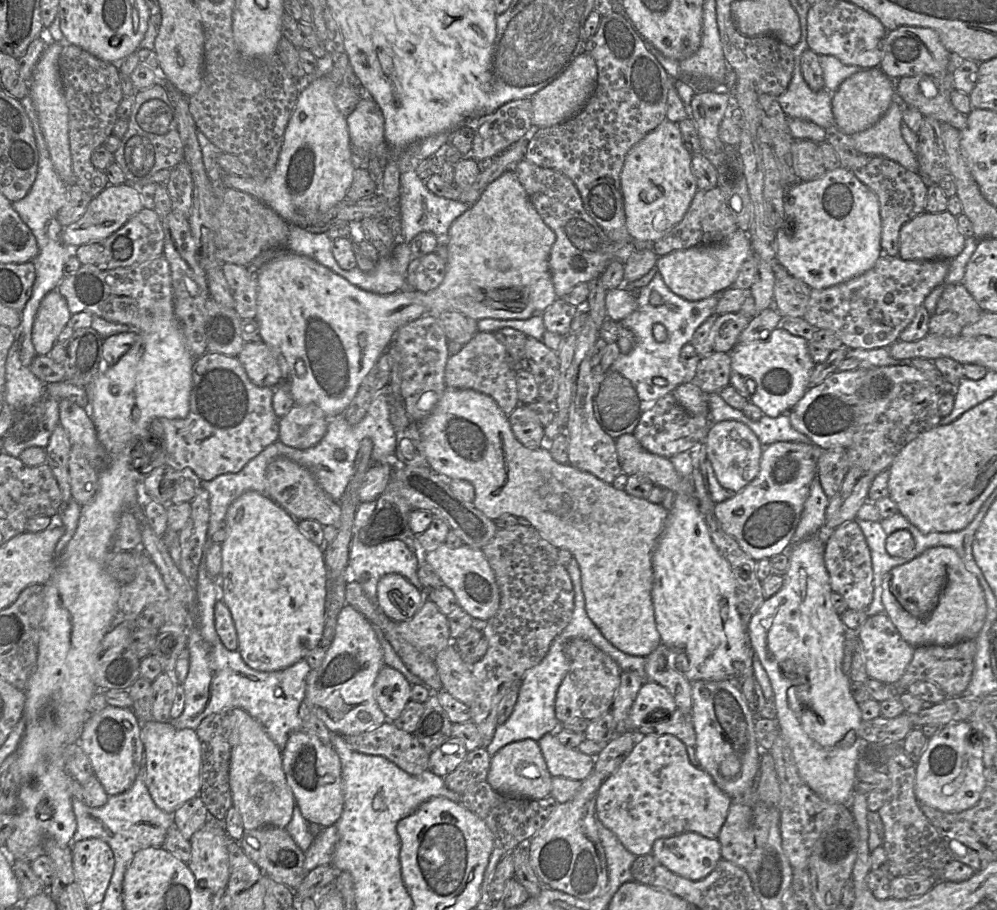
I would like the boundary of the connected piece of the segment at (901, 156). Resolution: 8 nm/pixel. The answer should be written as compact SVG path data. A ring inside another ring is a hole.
M895 98L884 115L870 128L850 136L859 154L885 157L911 172L919 172L919 163L901 134L901 102Z

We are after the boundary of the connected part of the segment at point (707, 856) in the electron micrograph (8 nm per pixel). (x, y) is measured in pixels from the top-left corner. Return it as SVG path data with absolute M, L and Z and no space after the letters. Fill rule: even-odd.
M684 832L658 838L651 855L671 872L686 879L701 880L714 870L721 859L721 845L718 839Z

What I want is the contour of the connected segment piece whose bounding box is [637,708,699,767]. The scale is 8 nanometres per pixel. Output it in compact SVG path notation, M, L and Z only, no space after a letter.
M677 708L670 715L656 716L644 722L637 731L640 735L671 734L677 737L684 743L690 763L699 767L696 758L696 734L691 712Z

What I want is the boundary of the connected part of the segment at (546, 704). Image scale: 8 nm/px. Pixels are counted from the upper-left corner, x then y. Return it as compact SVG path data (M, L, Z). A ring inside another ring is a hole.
M572 556L566 569L574 589L574 608L571 620L562 632L553 639L545 657L537 665L528 669L522 677L518 698L511 715L504 723L497 725L491 742L485 747L491 757L502 747L512 742L525 739L539 741L545 734L555 733L558 729L562 729L561 723L555 715L555 699L558 688L569 670L569 660L564 653L564 645L573 638L590 641L615 660L622 671L636 671L642 677L643 683L648 680L645 673L646 657L630 655L613 646L589 618L585 610L581 572L575 557Z

